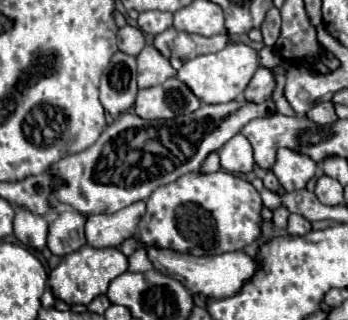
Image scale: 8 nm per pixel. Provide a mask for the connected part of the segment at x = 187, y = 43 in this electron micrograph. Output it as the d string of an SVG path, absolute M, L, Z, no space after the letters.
M169 27L167 31L159 33L155 37L155 47L169 57L177 57L181 61L193 59L197 55L205 55L205 53L217 53L219 49L223 49L229 43L227 35L215 35L215 37L203 37L203 35L189 35L189 33L181 33L173 27Z

